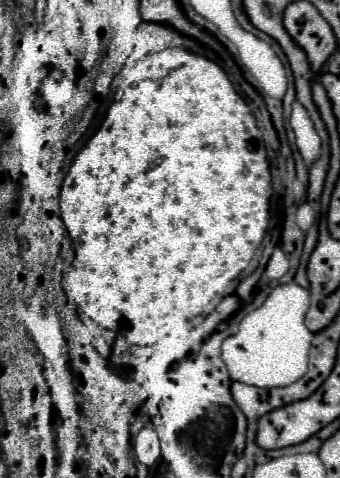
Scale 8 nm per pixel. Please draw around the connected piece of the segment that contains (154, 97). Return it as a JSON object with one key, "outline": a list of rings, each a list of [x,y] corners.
{"outline":[[[166,48],[162,52],[154,52],[146,56],[142,62],[138,62],[124,76],[124,80],[120,82],[114,94],[114,104],[110,106],[100,130],[88,140],[88,144],[76,156],[74,164],[70,166],[70,172],[62,182],[62,192],[60,192],[62,220],[64,226],[68,228],[72,246],[76,250],[76,258],[62,280],[64,292],[80,312],[92,318],[100,328],[124,336],[128,344],[132,346],[156,344],[172,330],[198,322],[204,314],[214,310],[222,298],[234,294],[238,286],[236,282],[238,276],[250,264],[266,234],[270,220],[270,194],[272,194],[270,166],[262,134],[256,126],[254,116],[250,114],[250,108],[232,88],[226,72],[212,60],[190,54],[184,48]]]}

